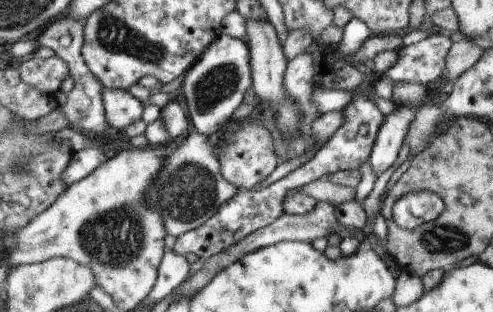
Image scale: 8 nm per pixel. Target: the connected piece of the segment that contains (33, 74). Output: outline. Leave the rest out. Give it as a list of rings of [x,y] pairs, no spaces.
[[[57,55],[48,59],[28,57],[19,71],[24,82],[50,94],[59,91],[62,83],[71,76],[68,63]]]

